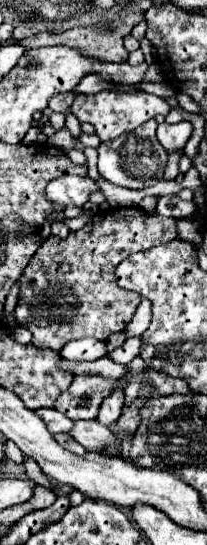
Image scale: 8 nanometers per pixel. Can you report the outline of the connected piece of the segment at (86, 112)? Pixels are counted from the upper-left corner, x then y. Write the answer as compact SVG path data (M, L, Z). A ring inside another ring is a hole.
M103 90L97 94L81 94L71 106L71 112L79 118L79 122L89 122L95 126L95 134L101 138L101 142L113 140L125 132L131 132L139 128L143 122L155 116L155 112L167 112L165 98L159 98L155 94L139 92L139 94L123 94L113 90Z

